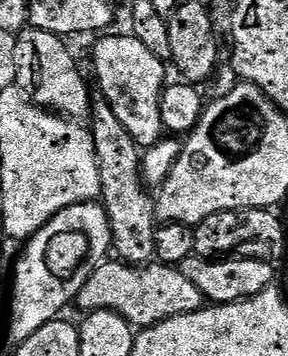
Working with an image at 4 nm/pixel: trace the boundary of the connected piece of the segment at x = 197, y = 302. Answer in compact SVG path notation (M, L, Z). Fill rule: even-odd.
M108 259L89 275L84 286L79 286L74 298L84 311L105 309L122 315L134 327L157 325L170 317L183 313L193 313L205 308L206 298L178 267L149 263L146 265L130 265L119 259Z

